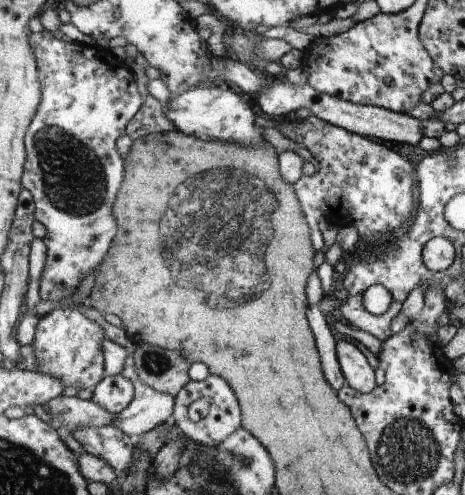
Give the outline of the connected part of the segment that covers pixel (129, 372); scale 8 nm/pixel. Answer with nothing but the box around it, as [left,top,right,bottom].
[111,339,176,436]

